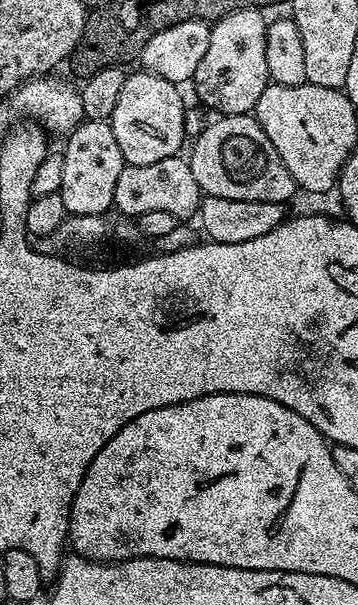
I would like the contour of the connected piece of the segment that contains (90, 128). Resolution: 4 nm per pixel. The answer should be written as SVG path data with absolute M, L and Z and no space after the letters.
M84 119L66 137L67 145L61 148L65 171L61 178L61 198L70 215L97 215L110 213L113 208L113 189L121 175L124 158L117 138L113 138L110 123L105 120Z

